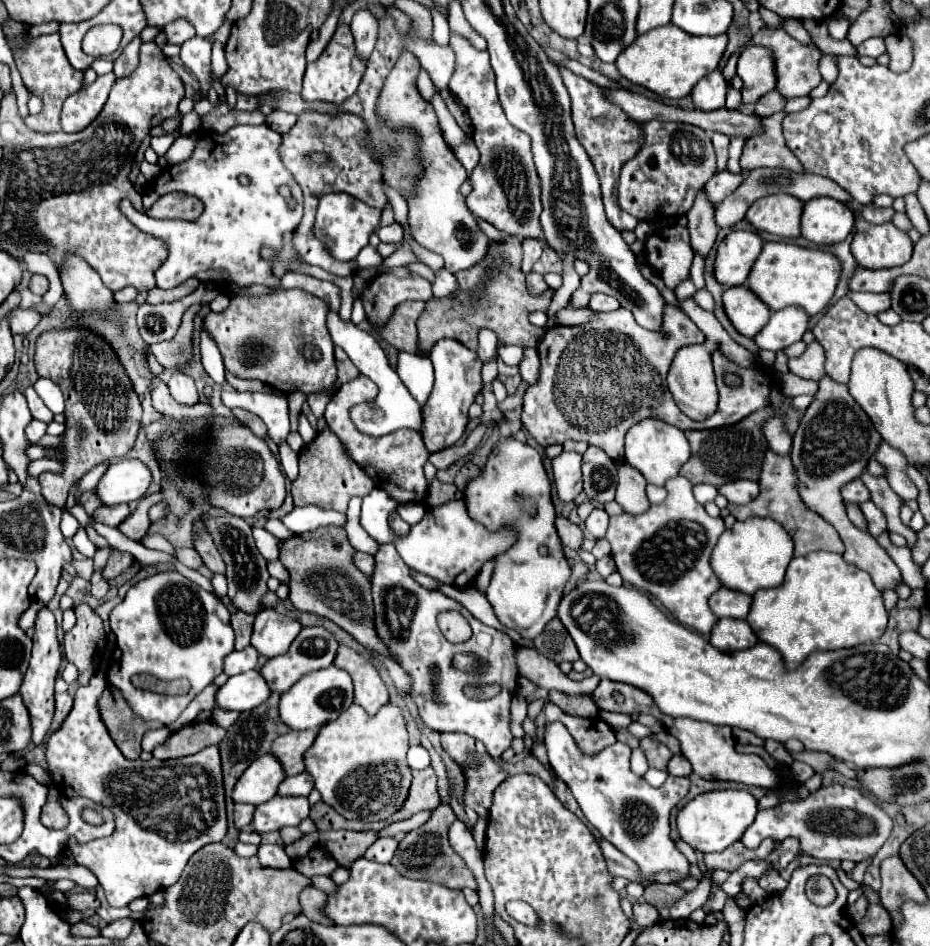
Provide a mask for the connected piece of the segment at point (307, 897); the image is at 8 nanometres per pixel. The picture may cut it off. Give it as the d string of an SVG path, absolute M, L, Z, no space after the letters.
M305 887L305 889L301 891L301 895L299 895L299 903L301 903L303 913L305 913L309 919L327 925L329 919L325 919L325 915L321 915L321 907L323 907L323 903L325 903L325 893L323 893L323 891L319 891L319 889L315 889L315 887Z

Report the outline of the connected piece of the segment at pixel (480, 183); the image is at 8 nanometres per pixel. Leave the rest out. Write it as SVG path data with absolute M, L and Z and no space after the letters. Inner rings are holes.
M451 35L451 49L455 53L455 71L449 81L449 89L465 105L473 121L473 141L481 153L481 159L471 173L473 191L467 197L467 207L471 213L489 221L507 235L539 239L541 183L533 163L531 139L521 129L513 127L501 109L495 75L489 65L489 53L473 49L467 39L457 35Z

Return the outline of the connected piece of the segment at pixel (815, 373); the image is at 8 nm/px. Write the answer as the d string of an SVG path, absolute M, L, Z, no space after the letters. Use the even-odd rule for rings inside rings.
M813 341L807 345L807 351L799 359L789 359L789 371L803 379L813 381L823 379L827 373L825 373L825 351L821 343Z

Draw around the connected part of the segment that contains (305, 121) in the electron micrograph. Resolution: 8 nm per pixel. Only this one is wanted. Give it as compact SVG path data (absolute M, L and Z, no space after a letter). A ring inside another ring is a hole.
M303 113L303 115L299 115L299 121L291 129L291 133L283 135L283 141L279 147L279 155L281 155L283 165L291 171L291 175L295 177L299 187L303 189L303 197L305 197L305 213L303 213L299 227L293 231L293 239L291 239L293 249L299 253L299 257L305 263L317 265L317 267L341 277L353 275L357 265L353 261L349 261L349 263L335 261L325 251L325 245L321 241L317 241L315 237L311 237L311 225L315 221L317 203L325 193L345 191L367 205L373 205L379 209L385 207L387 197L379 185L381 167L371 159L369 151L365 149L363 129L365 129L363 121L351 113L343 113L339 117L329 117L329 115L319 115L319 113ZM309 151L323 151L331 157L331 161L327 163L327 167L313 167L305 161L305 153L309 153Z

